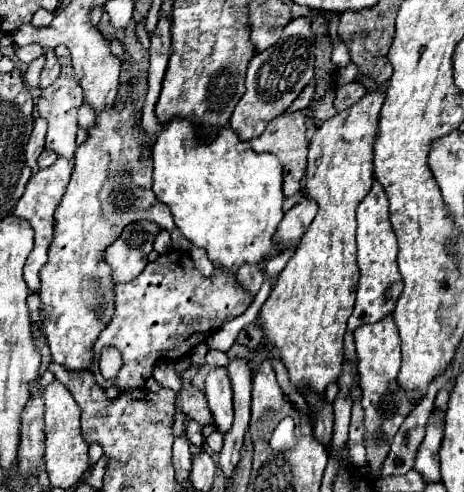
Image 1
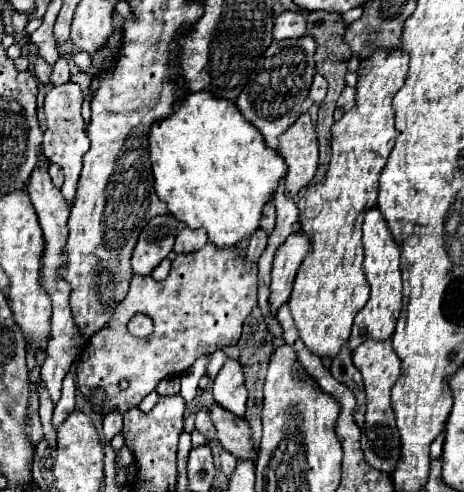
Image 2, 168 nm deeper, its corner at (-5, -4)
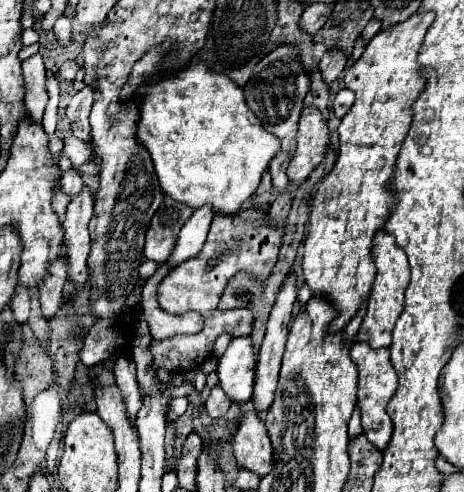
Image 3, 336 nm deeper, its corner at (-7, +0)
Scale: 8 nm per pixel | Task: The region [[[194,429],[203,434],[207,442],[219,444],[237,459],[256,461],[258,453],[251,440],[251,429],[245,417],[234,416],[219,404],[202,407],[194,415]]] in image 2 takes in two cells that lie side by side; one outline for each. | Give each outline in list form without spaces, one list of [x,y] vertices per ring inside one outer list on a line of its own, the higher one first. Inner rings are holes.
[[[219,404],[208,407],[210,418],[216,430],[216,442],[219,448],[227,450],[237,459],[256,461],[258,453],[251,440],[251,429],[245,417],[234,416]]]
[[[202,407],[199,412],[194,415],[194,429],[203,434],[207,439],[207,442],[215,443],[216,442],[216,430],[213,426],[212,418],[208,412],[208,407]]]

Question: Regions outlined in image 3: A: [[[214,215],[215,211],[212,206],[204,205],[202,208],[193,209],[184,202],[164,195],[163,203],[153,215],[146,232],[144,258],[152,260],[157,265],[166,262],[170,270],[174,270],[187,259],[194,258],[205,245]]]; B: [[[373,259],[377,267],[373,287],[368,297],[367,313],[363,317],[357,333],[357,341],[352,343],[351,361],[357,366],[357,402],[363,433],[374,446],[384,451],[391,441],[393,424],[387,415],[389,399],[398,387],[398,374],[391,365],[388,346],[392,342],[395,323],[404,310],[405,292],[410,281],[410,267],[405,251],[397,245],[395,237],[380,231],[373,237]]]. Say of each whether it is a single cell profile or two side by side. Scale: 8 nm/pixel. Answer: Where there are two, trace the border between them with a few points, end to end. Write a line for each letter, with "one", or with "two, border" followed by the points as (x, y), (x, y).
A: two, border (194, 209), (180, 228), (173, 249), (166, 258), (166, 261)
B: two, border (357, 341), (364, 341), (374, 349), (378, 347), (387, 348)

